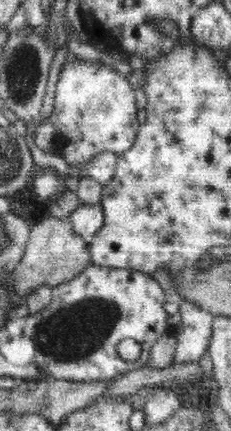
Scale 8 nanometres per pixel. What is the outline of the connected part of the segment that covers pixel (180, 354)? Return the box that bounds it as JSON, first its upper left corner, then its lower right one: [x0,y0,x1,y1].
[171,301,214,365]

